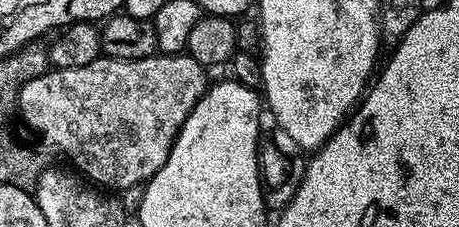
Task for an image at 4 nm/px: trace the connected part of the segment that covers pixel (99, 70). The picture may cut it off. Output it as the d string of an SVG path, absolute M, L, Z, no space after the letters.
M155 54L148 58L136 58L135 60L117 60L111 56L101 55L97 60L88 62L84 66L54 68L53 70L47 70L43 76L37 76L28 82L24 82L24 86L16 95L16 108L18 104L18 112L22 115L23 122L44 143L51 144L58 152L63 152L75 164L73 167L79 173L84 174L87 181L93 182L95 185L101 186L106 190L114 190L110 188L115 188L115 190L136 188L145 185L151 176L155 176L158 173L160 166L164 166L164 162L174 145L176 134L180 130L180 126L184 126L184 122L188 118L192 106L196 106L196 102L206 93L208 87L206 76L208 76L207 69L203 68L202 64L196 62L196 58L192 58L189 54Z

